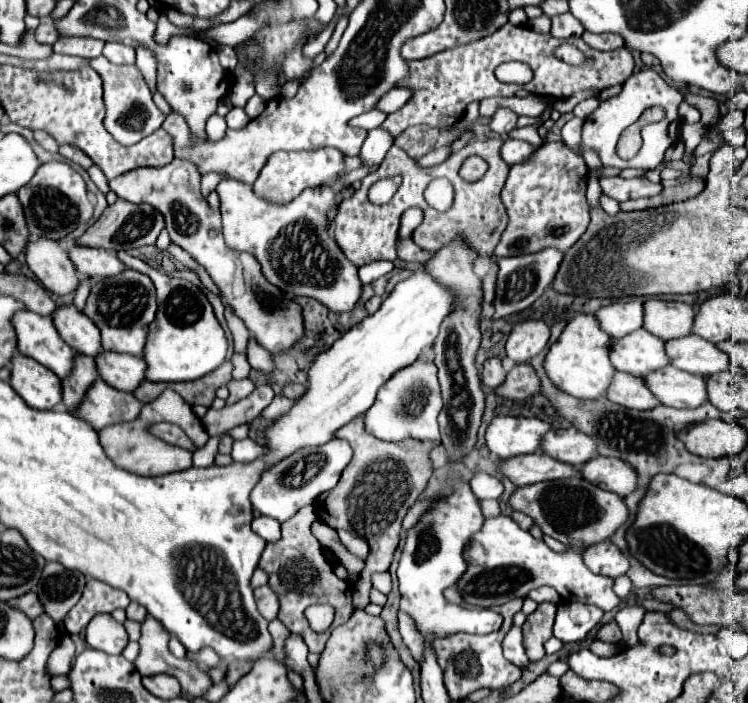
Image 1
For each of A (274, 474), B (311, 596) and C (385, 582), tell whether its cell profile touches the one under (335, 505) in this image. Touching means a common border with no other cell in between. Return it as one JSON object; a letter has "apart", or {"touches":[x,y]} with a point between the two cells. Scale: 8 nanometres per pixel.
{"A":{"touches":[343,468]},"B":{"touches":[314,511]},"C":{"touches":[374,574]}}

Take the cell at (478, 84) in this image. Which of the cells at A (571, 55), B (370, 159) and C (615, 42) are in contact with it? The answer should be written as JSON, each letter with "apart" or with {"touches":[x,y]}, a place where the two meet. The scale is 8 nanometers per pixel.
{"A":{"touches":[564,59]},"B":{"touches":[388,132]},"C":{"touches":[598,49]}}

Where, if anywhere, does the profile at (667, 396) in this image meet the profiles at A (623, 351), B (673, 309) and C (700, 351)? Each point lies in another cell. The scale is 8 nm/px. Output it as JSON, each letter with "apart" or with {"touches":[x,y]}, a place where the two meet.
{"A":{"touches":[655,370]},"B":"apart","C":{"touches":[686,371]}}

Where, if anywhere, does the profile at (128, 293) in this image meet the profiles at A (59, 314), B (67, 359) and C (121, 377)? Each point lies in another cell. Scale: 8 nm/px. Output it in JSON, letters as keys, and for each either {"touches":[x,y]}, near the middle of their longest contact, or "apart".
{"A":{"touches":[95,325]},"B":"apart","C":{"touches":[121,352]}}

